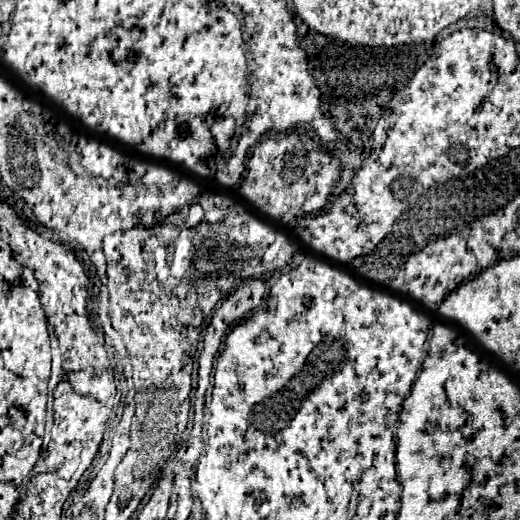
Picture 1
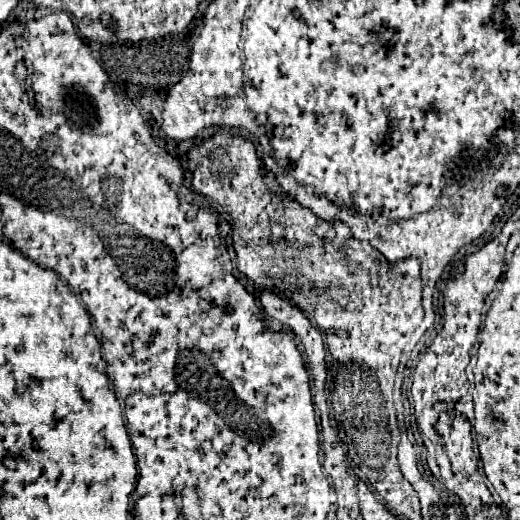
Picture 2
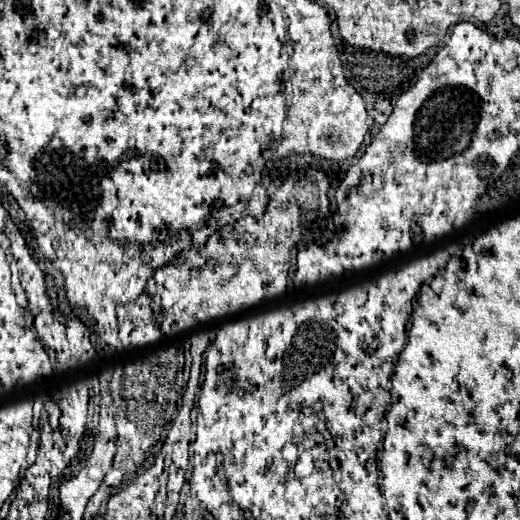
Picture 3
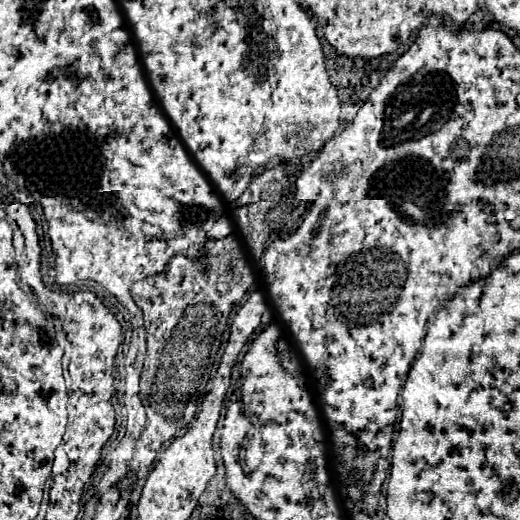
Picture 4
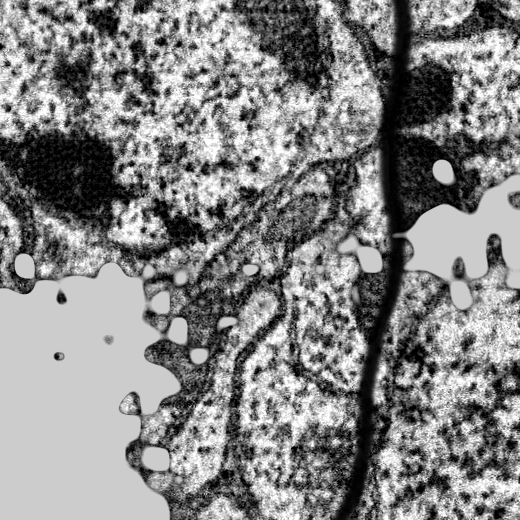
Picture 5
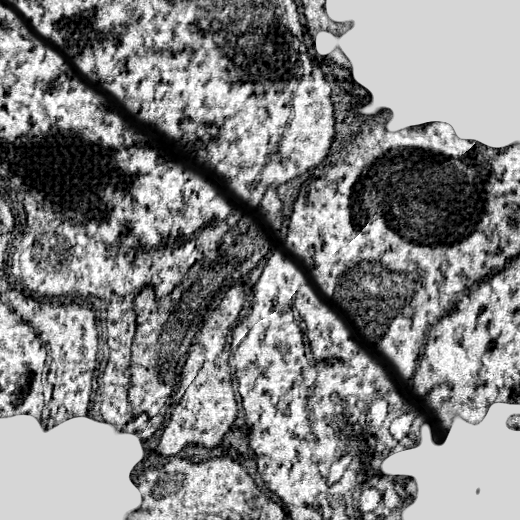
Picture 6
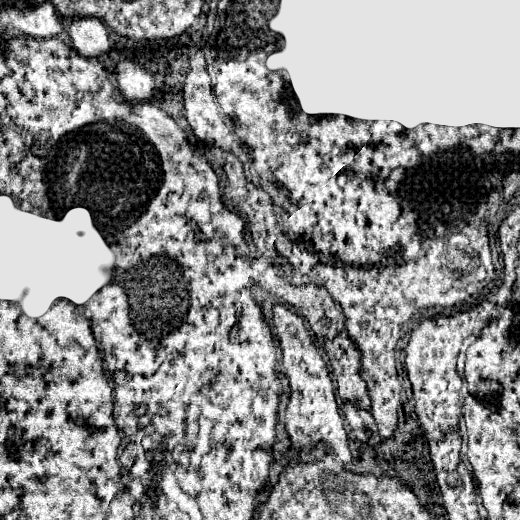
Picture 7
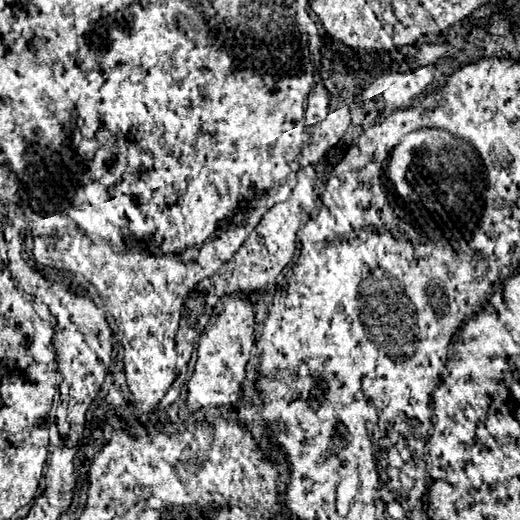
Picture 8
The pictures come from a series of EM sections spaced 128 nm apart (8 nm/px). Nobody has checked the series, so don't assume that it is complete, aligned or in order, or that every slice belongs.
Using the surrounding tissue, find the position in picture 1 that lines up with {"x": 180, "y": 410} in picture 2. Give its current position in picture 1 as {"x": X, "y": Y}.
{"x": 347, "y": 398}

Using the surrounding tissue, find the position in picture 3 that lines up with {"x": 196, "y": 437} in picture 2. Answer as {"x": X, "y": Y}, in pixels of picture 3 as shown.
{"x": 314, "y": 416}

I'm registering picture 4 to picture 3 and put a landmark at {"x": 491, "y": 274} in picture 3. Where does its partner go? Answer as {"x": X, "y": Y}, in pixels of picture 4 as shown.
{"x": 503, "y": 295}

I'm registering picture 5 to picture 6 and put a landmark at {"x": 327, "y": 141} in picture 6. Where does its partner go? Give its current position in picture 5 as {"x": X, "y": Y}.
{"x": 371, "y": 127}

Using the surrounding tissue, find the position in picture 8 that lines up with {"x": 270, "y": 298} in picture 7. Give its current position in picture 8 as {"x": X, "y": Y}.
{"x": 250, "y": 282}

